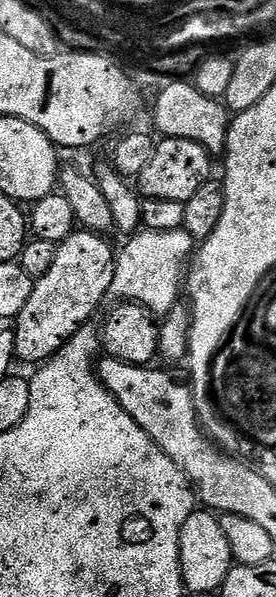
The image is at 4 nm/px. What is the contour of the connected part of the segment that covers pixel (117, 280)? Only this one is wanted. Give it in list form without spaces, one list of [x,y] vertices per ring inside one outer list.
[[[143,229],[124,243],[127,244],[123,248],[120,246],[117,251],[110,298],[115,301],[139,303],[156,317],[167,315],[169,309],[173,309],[180,302],[185,272],[197,242],[185,230],[153,233]]]

